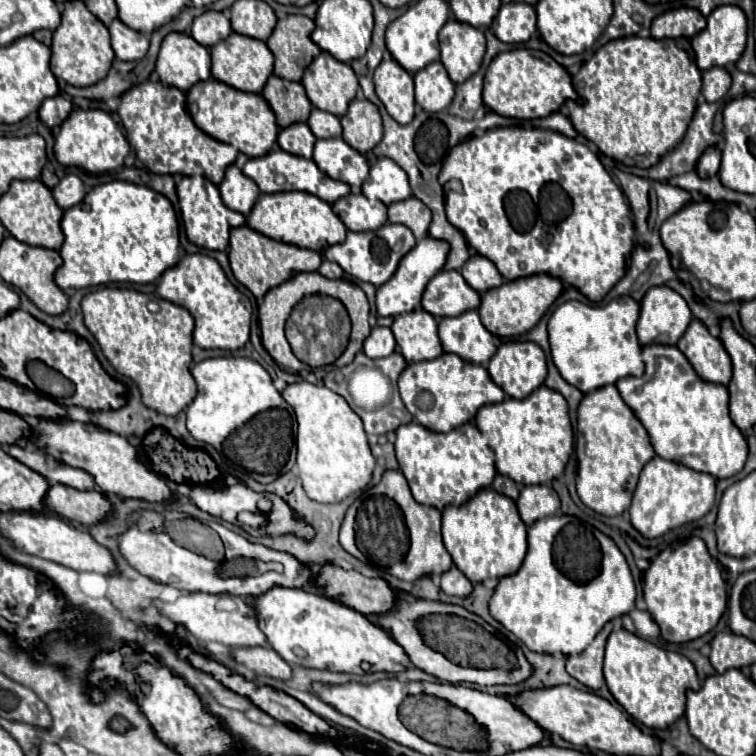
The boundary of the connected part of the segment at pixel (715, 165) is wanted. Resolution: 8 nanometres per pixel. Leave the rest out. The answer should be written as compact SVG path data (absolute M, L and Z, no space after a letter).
M715 145L707 147L707 149L703 151L703 155L699 157L699 161L697 161L697 175L699 175L701 179L717 175L717 171L719 171L719 161L721 161L721 151L719 151Z

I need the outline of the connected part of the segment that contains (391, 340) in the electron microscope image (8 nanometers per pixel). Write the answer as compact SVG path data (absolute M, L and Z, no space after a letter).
M373 327L371 335L365 339L363 351L369 359L381 359L395 351L395 335L389 327Z

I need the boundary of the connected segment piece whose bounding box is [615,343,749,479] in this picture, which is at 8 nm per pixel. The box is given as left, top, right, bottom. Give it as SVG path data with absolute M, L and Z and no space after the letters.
M657 343L645 345L643 358L642 347L641 345L641 359L645 361L645 373L641 377L623 377L615 385L621 393L621 397L625 399L625 403L633 409L637 419L647 429L651 443L655 447L655 453L663 459L683 463L695 471L709 473L715 479L725 479L725 477L739 473L747 461L749 447L747 447L745 435L729 417L729 391L727 391L727 387L701 379L695 373L693 365L687 361L687 357L675 345L657 345Z

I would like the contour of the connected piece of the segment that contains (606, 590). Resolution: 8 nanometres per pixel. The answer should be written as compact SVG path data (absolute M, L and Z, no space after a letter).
M553 515L535 521L527 531L529 549L525 561L521 563L517 573L505 575L499 579L495 593L489 601L491 615L509 629L515 637L519 637L531 651L539 653L581 653L593 635L601 631L601 627L617 617L635 609L635 583L629 571L629 565L615 545L611 537L591 527L589 523L569 517L569 515Z

